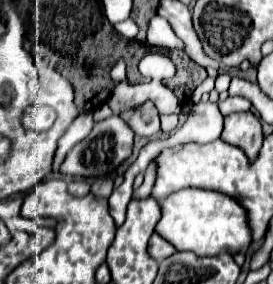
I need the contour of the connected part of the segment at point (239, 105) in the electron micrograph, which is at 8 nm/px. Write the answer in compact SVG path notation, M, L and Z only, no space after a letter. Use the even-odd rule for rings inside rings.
M228 96L224 102L218 104L220 106L220 112L226 116L226 114L232 114L232 112L246 112L252 108L252 104L242 98L242 96Z

